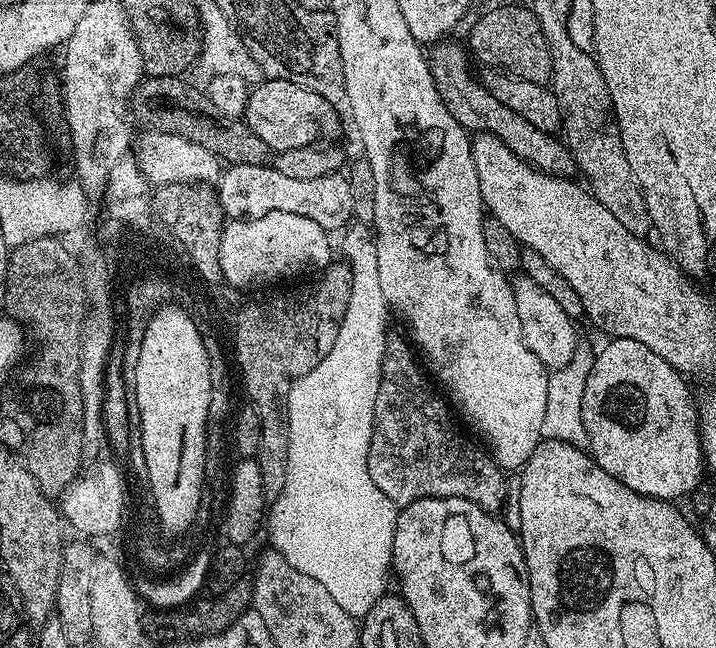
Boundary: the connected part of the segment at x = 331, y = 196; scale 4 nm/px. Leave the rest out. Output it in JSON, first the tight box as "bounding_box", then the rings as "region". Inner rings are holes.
{"bounding_box":[219,164,352,230],"region":[[[234,164],[223,169],[219,182],[220,204],[225,217],[232,220],[265,216],[271,212],[302,214],[302,218],[310,218],[329,230],[343,229],[352,220],[350,182],[344,174],[309,179],[286,178],[286,174],[278,174],[276,167],[268,164]]]}

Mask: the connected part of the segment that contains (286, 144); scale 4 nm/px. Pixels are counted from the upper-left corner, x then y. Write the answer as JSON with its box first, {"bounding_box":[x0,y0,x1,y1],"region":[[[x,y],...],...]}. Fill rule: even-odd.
{"bounding_box":[242,78,340,153],"region":[[[264,78],[249,91],[242,119],[262,142],[266,142],[269,150],[277,153],[331,141],[340,128],[340,116],[336,111],[337,105],[322,98],[322,94],[314,94],[314,90],[294,86],[294,82]]]}

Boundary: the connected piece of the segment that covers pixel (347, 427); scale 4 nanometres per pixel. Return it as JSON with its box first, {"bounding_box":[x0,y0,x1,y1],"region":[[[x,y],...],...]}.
{"bounding_box":[266,362,398,616],"region":[[[322,362],[314,366],[312,376],[308,376],[308,379],[300,383],[292,394],[292,429],[288,432],[286,486],[282,486],[282,494],[278,494],[278,498],[271,501],[270,511],[266,516],[266,532],[268,528],[269,534],[272,535],[271,547],[280,552],[282,558],[286,558],[290,566],[294,566],[294,570],[314,578],[314,582],[322,582],[326,594],[330,594],[330,598],[334,598],[334,602],[338,602],[338,606],[342,606],[342,610],[346,610],[346,614],[351,616],[361,614],[360,612],[371,613],[375,609],[376,603],[386,595],[387,588],[384,587],[388,584],[388,576],[390,580],[392,568],[392,543],[398,505],[390,498],[386,498],[382,490],[378,490],[374,478],[370,478],[368,464],[368,451],[376,423],[374,410],[379,389],[380,383],[376,381],[376,372],[332,372],[332,368],[328,368],[328,364]]]}

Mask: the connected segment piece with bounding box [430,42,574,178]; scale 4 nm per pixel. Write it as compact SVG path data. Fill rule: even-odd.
M440 42L431 49L430 63L438 94L446 102L446 110L454 114L456 121L468 129L469 133L496 136L506 146L510 146L515 156L540 172L547 172L550 176L571 177L574 172L574 161L563 139L557 138L553 133L538 130L538 126L530 126L530 122L514 114L510 106L502 106L502 102L498 102L498 98L492 95L477 77L476 80L472 77L467 47L463 43L448 43L452 42Z

